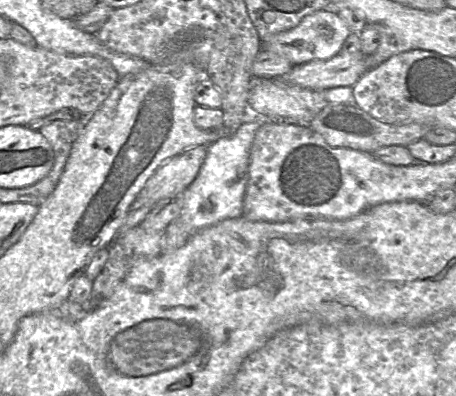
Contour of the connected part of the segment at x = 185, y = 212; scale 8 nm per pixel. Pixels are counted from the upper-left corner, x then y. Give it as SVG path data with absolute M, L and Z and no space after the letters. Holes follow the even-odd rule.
M247 105L244 123L232 136L226 136L207 145L207 155L194 181L181 194L182 208L179 217L191 229L191 235L203 228L215 225L223 220L243 216L243 202L248 181L248 167L250 161L250 149L256 127L268 121L262 114ZM205 203L210 204L209 211L203 208Z

